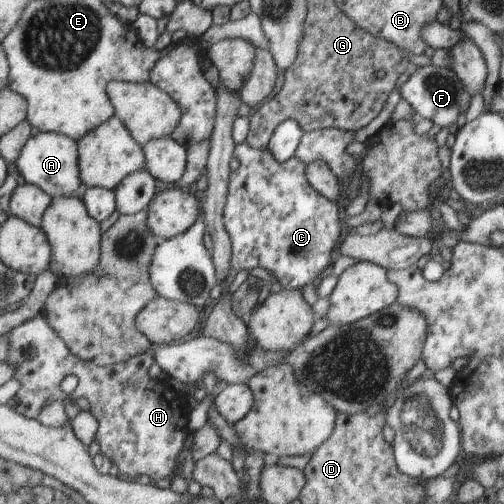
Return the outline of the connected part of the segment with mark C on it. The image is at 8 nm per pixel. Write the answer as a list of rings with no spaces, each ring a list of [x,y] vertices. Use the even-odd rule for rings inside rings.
[[[244,142],[235,145],[232,154],[237,157],[239,166],[229,171],[222,210],[224,228],[230,240],[232,273],[258,266],[273,272],[274,282],[279,282],[282,289],[301,289],[325,266],[332,264],[329,256],[339,238],[339,208],[306,181],[305,164],[294,154],[279,162],[267,148],[255,150]]]

